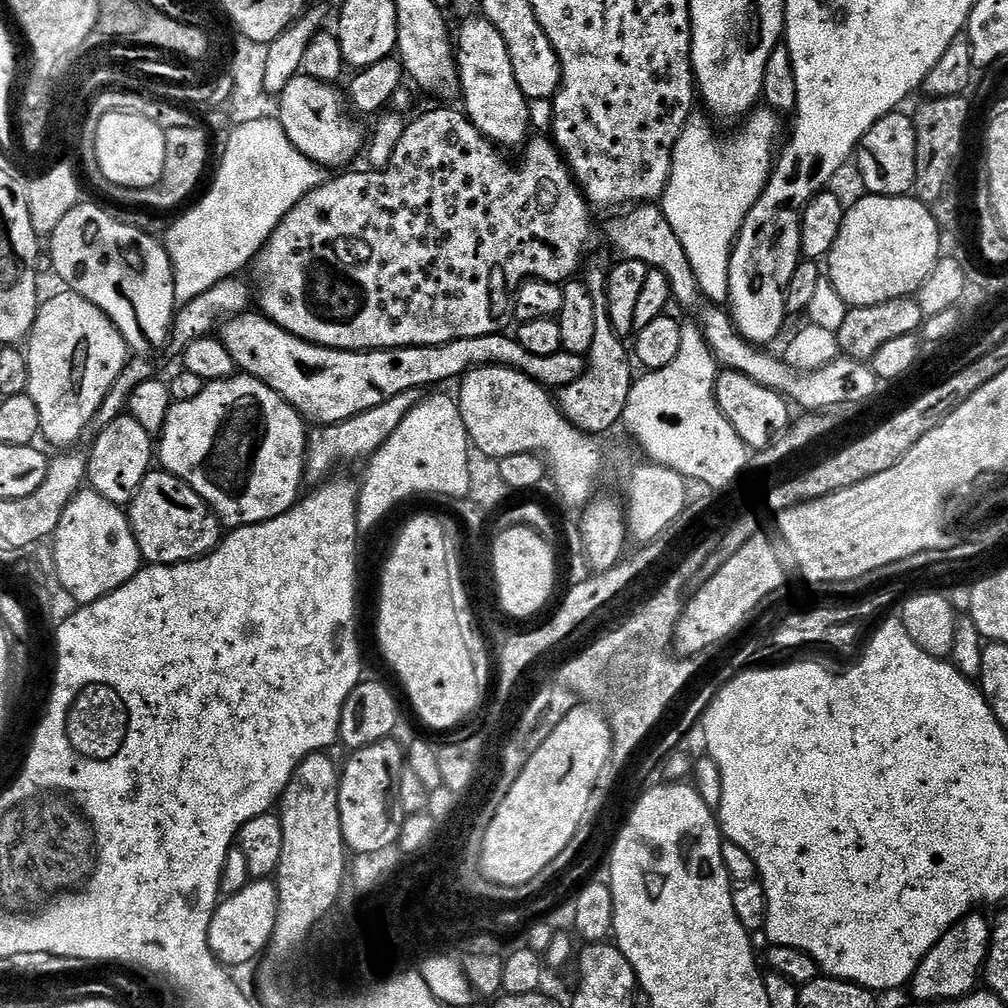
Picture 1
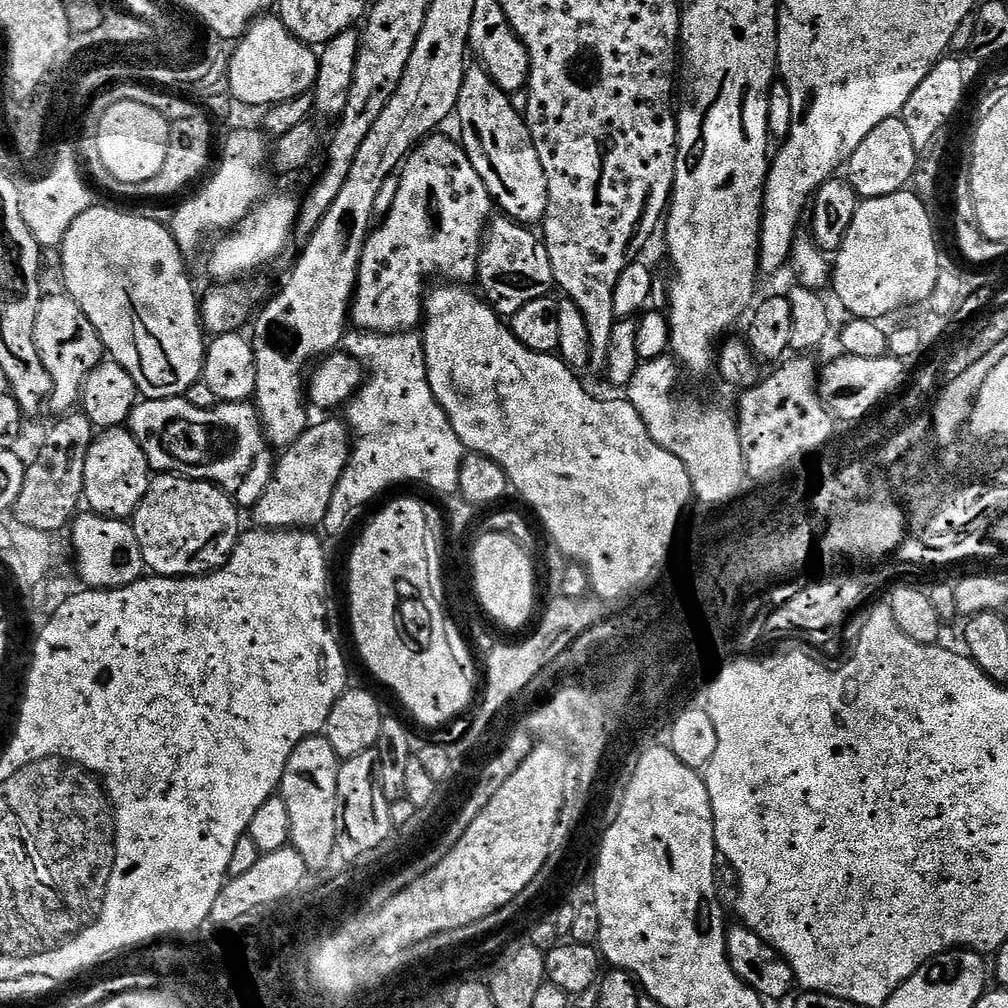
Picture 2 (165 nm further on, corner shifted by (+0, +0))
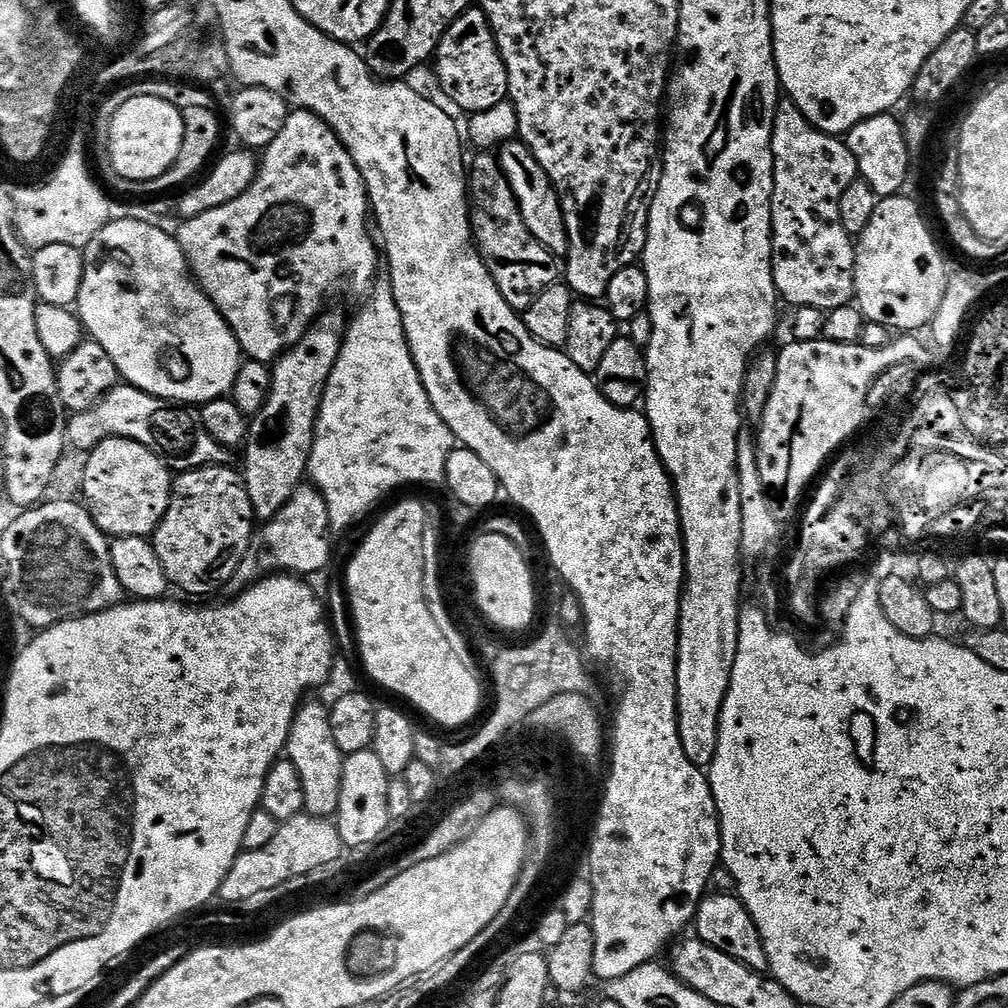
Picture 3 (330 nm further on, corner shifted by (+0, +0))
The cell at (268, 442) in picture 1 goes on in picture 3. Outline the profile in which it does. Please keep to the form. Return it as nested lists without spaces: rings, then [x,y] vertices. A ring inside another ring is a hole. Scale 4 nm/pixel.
[[[127,382],[110,389],[93,408],[71,413],[67,422],[67,447],[80,454],[91,452],[112,436],[121,436],[146,446],[176,474],[229,463],[229,449],[223,448],[214,442],[214,438],[210,438],[210,434],[206,434],[199,415],[191,407],[173,406],[169,401],[146,394]]]

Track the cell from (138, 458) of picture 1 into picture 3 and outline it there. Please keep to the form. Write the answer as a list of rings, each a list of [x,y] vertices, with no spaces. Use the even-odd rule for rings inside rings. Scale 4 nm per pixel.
[[[112,436],[87,453],[82,500],[88,511],[92,513],[92,520],[102,529],[105,536],[109,538],[121,536],[148,538],[156,531],[156,527],[160,525],[160,519],[166,514],[172,497],[173,479],[173,473],[168,465],[163,464],[146,446],[121,436]]]

